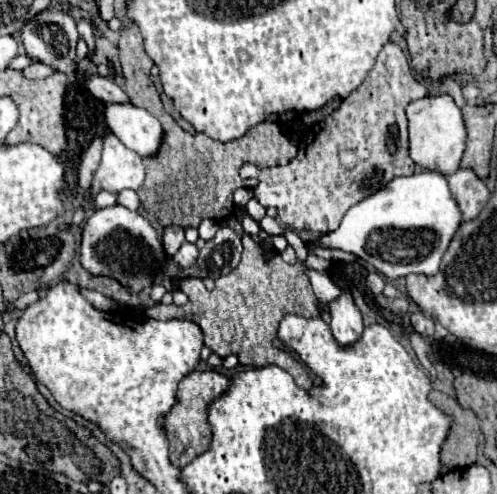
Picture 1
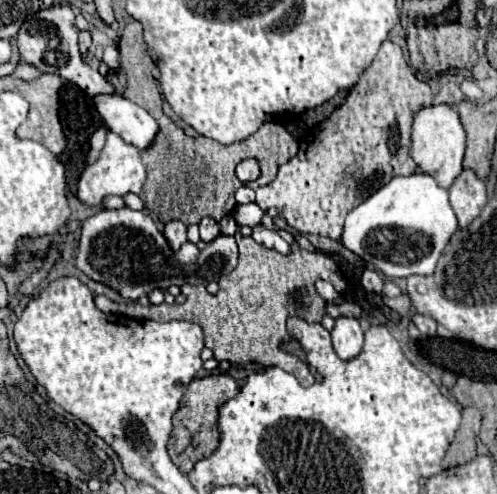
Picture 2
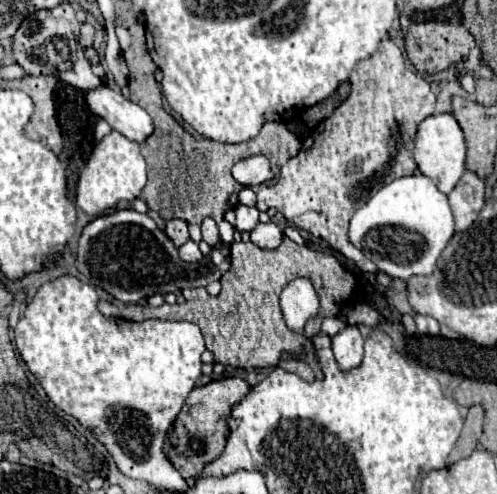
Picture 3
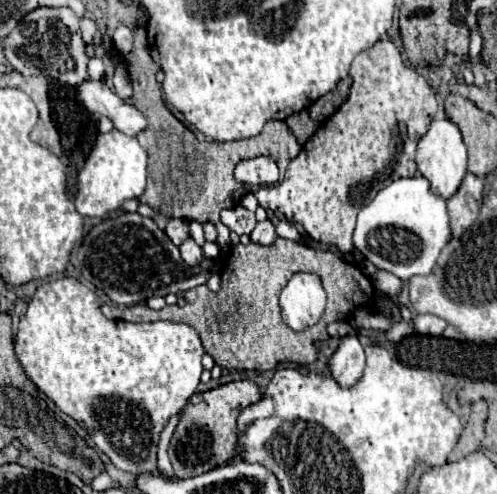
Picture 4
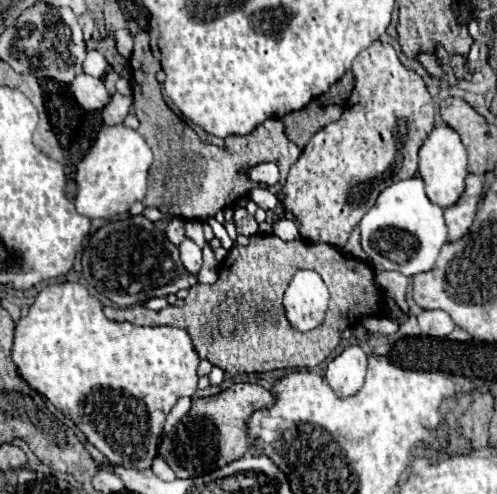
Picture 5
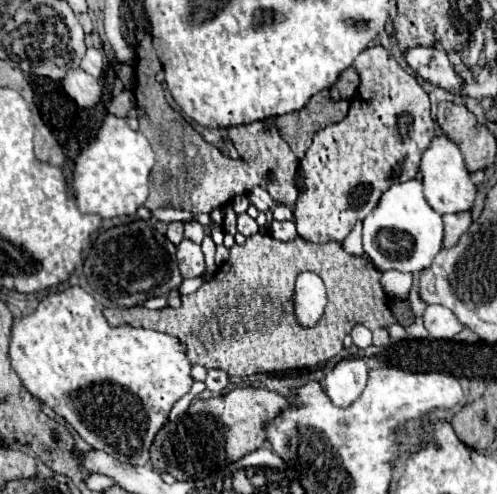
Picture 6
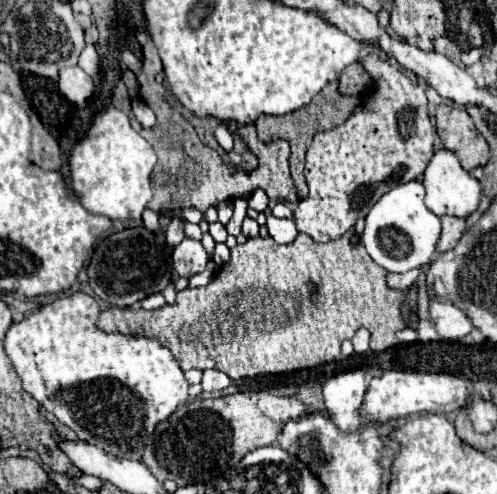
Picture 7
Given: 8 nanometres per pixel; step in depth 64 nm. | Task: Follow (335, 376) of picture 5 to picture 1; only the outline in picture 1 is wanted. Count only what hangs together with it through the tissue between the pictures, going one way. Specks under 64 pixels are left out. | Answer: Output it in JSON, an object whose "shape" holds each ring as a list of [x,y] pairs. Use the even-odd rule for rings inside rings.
{"shape":[[[342,292],[338,300],[330,302],[330,316],[332,316],[332,322],[330,322],[332,334],[342,348],[352,346],[360,340],[362,330],[364,330],[362,316],[350,292]]]}

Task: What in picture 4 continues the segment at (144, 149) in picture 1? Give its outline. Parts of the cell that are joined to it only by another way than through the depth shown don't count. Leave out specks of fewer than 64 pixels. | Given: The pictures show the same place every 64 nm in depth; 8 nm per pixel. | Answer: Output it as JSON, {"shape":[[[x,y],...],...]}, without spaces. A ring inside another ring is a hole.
{"shape":[[[84,80],[78,86],[78,98],[86,106],[86,110],[90,110],[92,114],[108,116],[114,122],[114,128],[124,134],[138,134],[146,128],[144,116],[134,106],[120,100],[102,80]]]}

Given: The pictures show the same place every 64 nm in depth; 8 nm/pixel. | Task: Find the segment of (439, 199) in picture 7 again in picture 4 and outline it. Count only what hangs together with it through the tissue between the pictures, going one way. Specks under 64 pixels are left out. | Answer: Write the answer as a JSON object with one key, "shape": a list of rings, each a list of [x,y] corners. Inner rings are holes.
{"shape":[[[448,118],[434,120],[430,124],[430,130],[418,142],[416,164],[418,164],[418,172],[430,182],[430,190],[436,196],[442,196],[444,200],[452,198],[458,192],[462,178],[468,172],[466,170],[468,154],[466,154],[466,146],[462,142],[462,136],[460,136],[460,130],[456,128],[456,124],[452,124]]]}

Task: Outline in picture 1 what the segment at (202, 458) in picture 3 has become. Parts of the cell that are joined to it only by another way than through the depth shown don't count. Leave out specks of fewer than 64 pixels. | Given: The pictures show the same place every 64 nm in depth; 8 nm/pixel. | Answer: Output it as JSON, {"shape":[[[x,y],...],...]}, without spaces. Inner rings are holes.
{"shape":[[[216,370],[192,372],[178,384],[178,400],[172,408],[172,412],[168,412],[168,416],[166,416],[166,432],[168,432],[168,440],[170,440],[172,464],[176,464],[178,468],[184,468],[196,456],[200,456],[202,452],[206,452],[210,448],[212,428],[208,424],[208,410],[210,410],[212,400],[226,394],[228,388],[230,388],[230,380]],[[180,398],[182,398],[182,404],[180,404]]]}

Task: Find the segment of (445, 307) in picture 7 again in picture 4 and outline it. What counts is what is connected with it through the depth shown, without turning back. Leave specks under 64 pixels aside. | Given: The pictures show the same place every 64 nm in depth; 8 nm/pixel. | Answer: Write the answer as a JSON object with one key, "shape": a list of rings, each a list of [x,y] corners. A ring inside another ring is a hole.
{"shape":[[[418,314],[414,316],[414,326],[418,328],[420,334],[428,334],[428,336],[440,336],[448,322],[440,316],[434,316],[434,314]]]}

